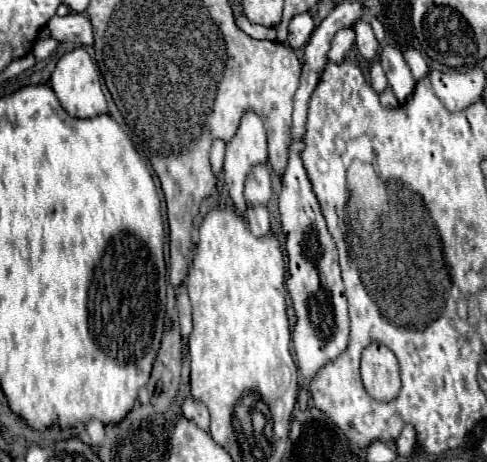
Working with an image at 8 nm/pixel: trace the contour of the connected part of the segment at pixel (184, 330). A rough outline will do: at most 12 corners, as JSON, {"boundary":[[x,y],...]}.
{"boundary":[[185,284],[177,286],[177,310],[183,350],[191,332],[191,304]]}

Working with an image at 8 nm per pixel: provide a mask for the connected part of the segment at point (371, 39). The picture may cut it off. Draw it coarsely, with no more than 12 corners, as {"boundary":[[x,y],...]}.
{"boundary":[[359,20],[357,50],[367,60],[379,56],[371,24]]}

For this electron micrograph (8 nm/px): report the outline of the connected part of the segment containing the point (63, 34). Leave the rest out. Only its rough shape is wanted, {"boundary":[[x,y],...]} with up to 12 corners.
{"boundary":[[71,12],[49,20],[51,36],[59,42],[93,44],[91,22]]}

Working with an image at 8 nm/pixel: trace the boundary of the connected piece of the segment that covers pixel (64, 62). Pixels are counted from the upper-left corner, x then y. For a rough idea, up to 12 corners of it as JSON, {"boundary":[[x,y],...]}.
{"boundary":[[85,48],[55,66],[51,88],[67,114],[107,114],[99,70]]}

